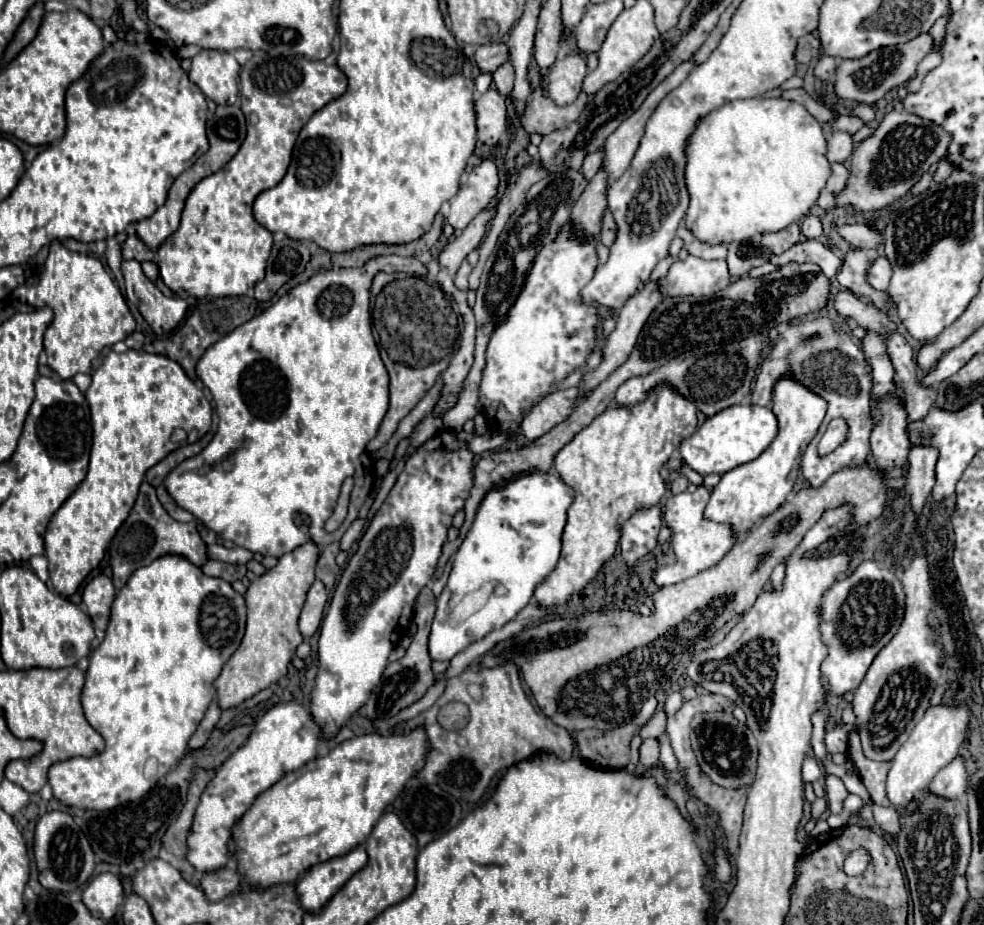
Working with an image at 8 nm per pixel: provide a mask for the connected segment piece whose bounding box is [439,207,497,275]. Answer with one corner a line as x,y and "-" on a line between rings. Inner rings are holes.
495,207
481,211
481,213
467,225
467,229
465,229
459,237
455,237
455,241
451,241
451,243
443,249
443,253
439,255
439,263
441,263
443,267
447,267
451,275
459,269
459,263
461,263
475,247
479,247
479,243
483,241
485,233
487,233
487,225
489,225
491,219
495,217
495,211
497,211

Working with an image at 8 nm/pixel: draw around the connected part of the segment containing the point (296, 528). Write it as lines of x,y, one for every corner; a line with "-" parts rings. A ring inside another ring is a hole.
379,255
379,257
369,259
363,267
321,271
321,273
313,275
311,279
307,279
305,283
299,283
297,287
293,287
289,293
285,293
275,305
265,309
261,315
253,317
251,321
247,321
241,327
237,327
235,331
231,331
231,335
225,335
223,339
219,339
219,343
213,343
199,359
197,377
203,381
204,387
209,389
212,396
214,407
219,415
219,429
217,429
215,437
211,439
211,443
199,455
185,459
179,467
175,467
175,471
171,471
171,475
165,477
165,487
181,509
187,509
189,513
193,513
197,519
201,519
201,523
207,529
215,531
223,539
229,539
235,545
249,549
251,553
279,557
307,541
315,541
319,545
327,545
329,541
339,541
341,535
349,529
349,525
357,519
361,505
365,503
369,491
373,489
373,463
369,457
365,457
365,447
377,435
377,429
379,429
379,425
387,413
387,407
389,407
389,375
381,361
377,343
373,339
371,313
369,313
371,283
379,271
385,271
385,273
401,271
401,273
409,273
409,275
419,275
419,277
427,275
427,267
417,257
401,257
401,255
-
345,477
355,479
355,487
353,487
351,503
349,503
349,515
345,517
345,521
341,523
341,527
337,531
327,533
323,527
325,527
325,521
333,513
333,507
337,503
339,489
341,489
341,483

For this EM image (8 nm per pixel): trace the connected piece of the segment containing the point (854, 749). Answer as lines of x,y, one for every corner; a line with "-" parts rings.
857,731
849,735
849,755
855,761
861,781
867,787
867,791
871,793
871,799
879,805
891,807
891,803
887,803
887,795
885,795
885,779
887,779
889,763
875,763
871,759
865,759

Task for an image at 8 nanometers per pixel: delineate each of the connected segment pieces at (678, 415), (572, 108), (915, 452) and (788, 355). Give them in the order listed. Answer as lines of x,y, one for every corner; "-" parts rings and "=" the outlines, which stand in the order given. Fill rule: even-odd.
659,385
649,399
631,407
609,407
593,423
581,429
557,455
559,477
575,491
575,501
567,511
563,549
553,573
535,589
539,607
567,603
573,593
585,589
601,567
615,555
621,525
639,509
661,503
667,491
659,475
661,465
679,449
681,441
697,429
697,409
691,401
675,395
671,387
=
531,65
531,99
527,99
527,109
525,113
519,117
523,129
527,133
539,133
539,135
547,135
551,131
563,129
567,125
571,125
575,119
579,119
587,95
579,95
579,99
567,107
555,107
555,103
551,103
551,99
547,97
547,93
541,91
539,87
539,71
535,65
=
911,447
911,479
907,481
909,491
909,503
911,511
921,517
923,505
931,493
931,487
935,485
935,463
937,463
937,451
931,451
931,447
=
817,317
817,319
801,319
795,325
789,325
781,329
779,339
771,347
771,351
765,355
761,363
761,371
757,375
755,387
751,391
751,403
761,407
773,405
773,385
781,377
791,377
797,383
811,389
815,395
823,397
827,401
827,415
819,427
819,433
809,443
803,461
801,461
801,473
811,483
811,487
821,487
833,473
845,469
845,467
859,467
865,465
869,455
869,433
875,427
873,419
873,377
871,377
871,365
863,353
863,349
851,341
851,335
845,333
835,321
829,317
-
835,417
843,417
849,423
851,435
847,437
847,443
843,447
837,447
831,455
819,459
817,455
817,443
827,427
827,423

